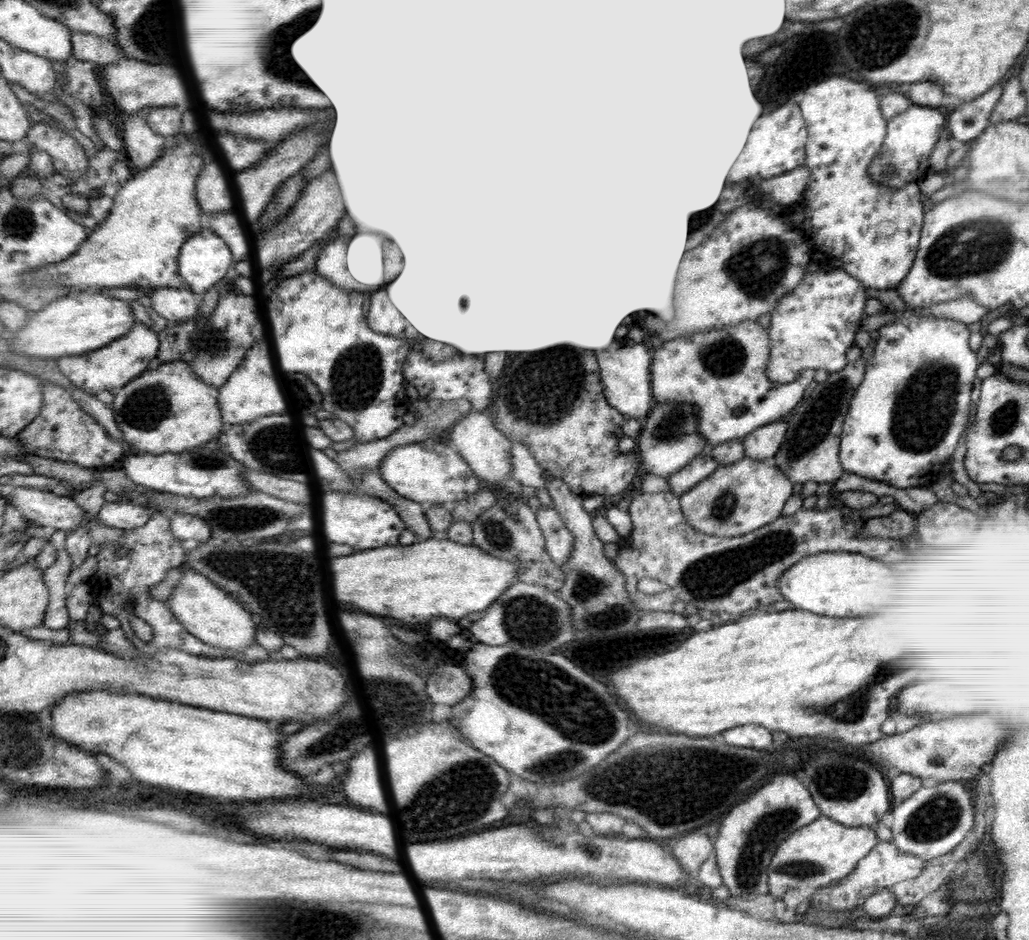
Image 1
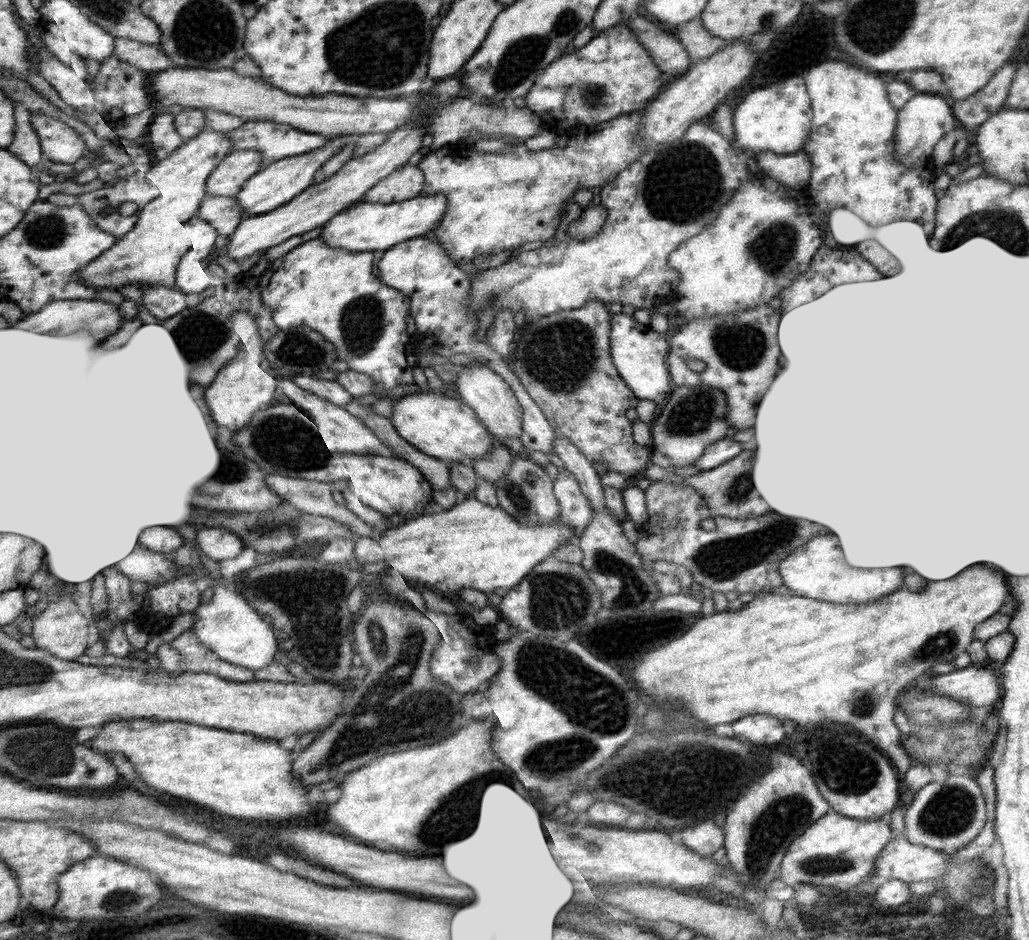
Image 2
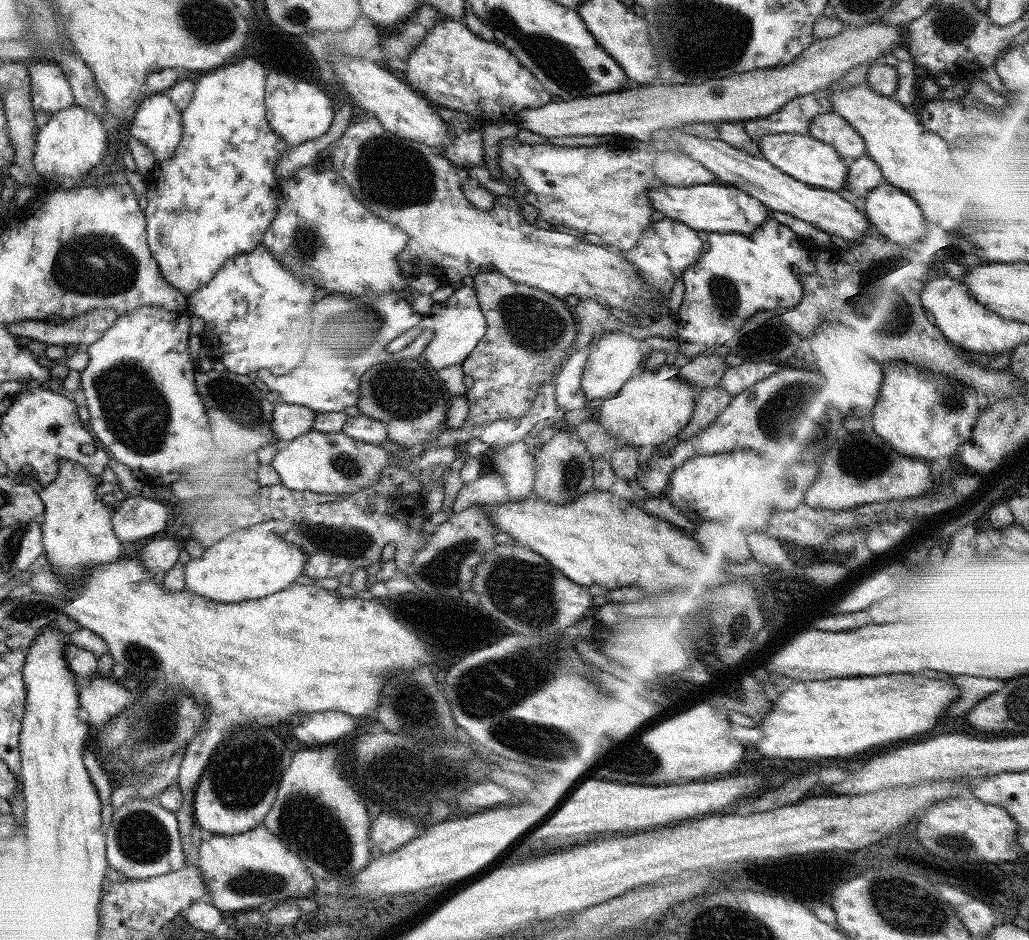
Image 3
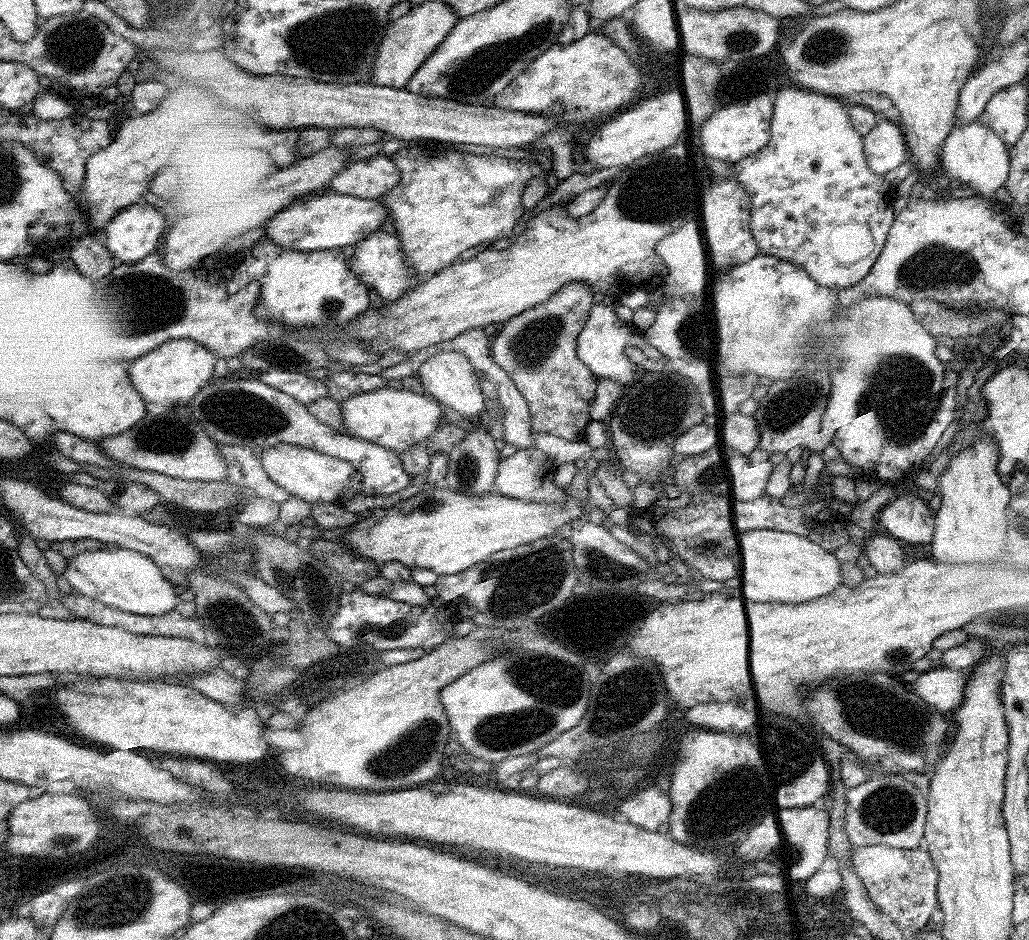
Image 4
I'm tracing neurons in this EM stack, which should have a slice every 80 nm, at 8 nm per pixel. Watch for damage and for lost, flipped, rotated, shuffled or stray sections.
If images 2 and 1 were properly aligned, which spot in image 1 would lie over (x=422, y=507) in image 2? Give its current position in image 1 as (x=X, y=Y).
(x=385, y=539)

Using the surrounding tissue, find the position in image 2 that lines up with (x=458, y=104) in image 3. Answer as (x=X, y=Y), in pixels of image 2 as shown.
(x=608, y=112)

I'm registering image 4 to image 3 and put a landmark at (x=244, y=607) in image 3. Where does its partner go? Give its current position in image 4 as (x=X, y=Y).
(x=783, y=612)

